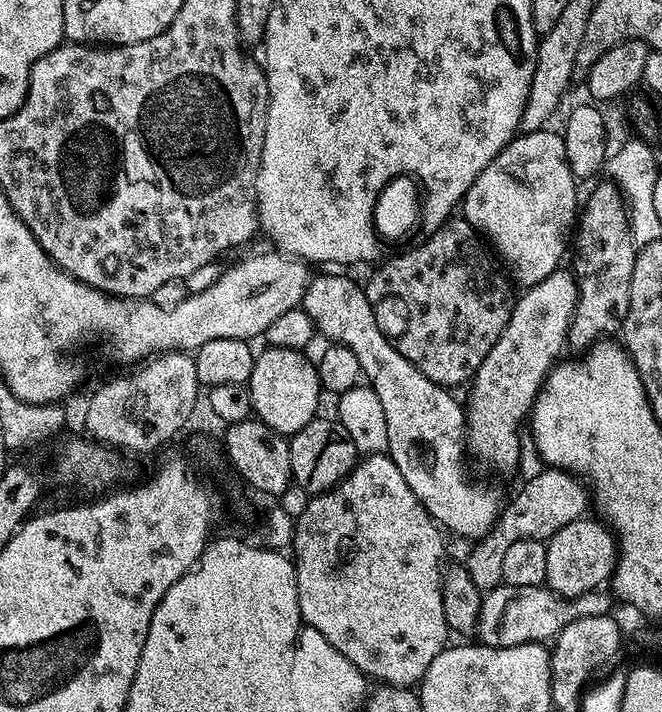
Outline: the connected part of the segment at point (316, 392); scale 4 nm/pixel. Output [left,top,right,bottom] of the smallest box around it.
[247,347,322,436]

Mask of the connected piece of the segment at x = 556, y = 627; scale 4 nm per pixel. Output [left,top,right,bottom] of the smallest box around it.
[475,582,614,648]

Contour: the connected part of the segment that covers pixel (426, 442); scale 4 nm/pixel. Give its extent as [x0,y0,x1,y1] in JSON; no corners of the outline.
[302,276,502,542]

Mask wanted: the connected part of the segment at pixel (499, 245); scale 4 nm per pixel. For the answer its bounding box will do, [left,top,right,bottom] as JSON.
[462,131,578,289]

